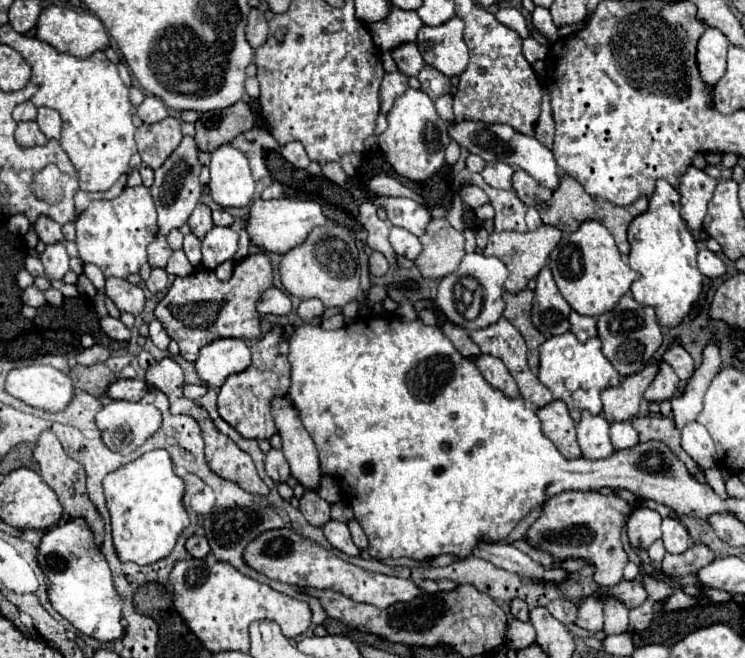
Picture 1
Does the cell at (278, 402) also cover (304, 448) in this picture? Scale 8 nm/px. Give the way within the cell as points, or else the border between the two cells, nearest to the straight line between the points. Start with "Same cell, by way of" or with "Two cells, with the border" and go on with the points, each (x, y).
Same cell, by way of (278, 412)

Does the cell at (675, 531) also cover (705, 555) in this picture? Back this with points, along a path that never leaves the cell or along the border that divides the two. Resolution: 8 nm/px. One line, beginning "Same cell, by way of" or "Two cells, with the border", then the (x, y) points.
Two cells, with the border (667, 552), (671, 554), (684, 553), (684, 551), (686, 551), (688, 547), (691, 547), (692, 541)

